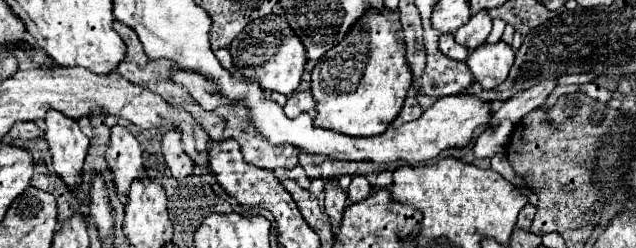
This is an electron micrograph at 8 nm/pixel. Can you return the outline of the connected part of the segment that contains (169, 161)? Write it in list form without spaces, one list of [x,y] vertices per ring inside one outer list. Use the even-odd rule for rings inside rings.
[[[168,131],[162,139],[162,155],[166,159],[166,165],[172,171],[172,177],[176,179],[184,179],[188,175],[192,175],[194,171],[194,163],[192,159],[182,151],[180,147],[180,133],[178,131]]]

